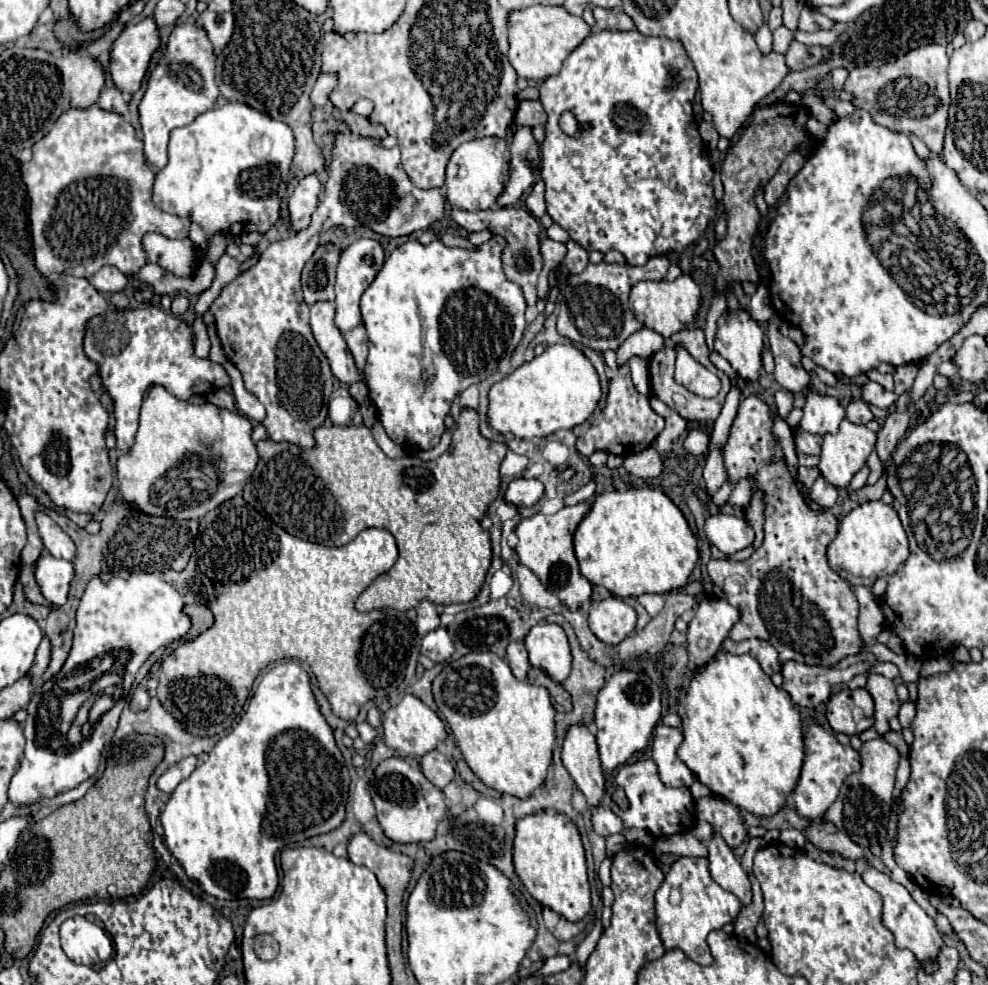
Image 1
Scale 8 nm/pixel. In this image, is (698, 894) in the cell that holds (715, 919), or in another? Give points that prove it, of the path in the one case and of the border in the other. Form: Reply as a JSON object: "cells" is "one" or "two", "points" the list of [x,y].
{"cells":"one","points":[[707,906]]}

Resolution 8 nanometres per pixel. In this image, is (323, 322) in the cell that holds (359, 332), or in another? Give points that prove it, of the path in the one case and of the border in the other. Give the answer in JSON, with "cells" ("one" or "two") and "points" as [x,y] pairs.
{"cells":"two","points":[[343,334],[349,352],[352,354],[352,357],[354,358],[356,367],[363,376]]}

